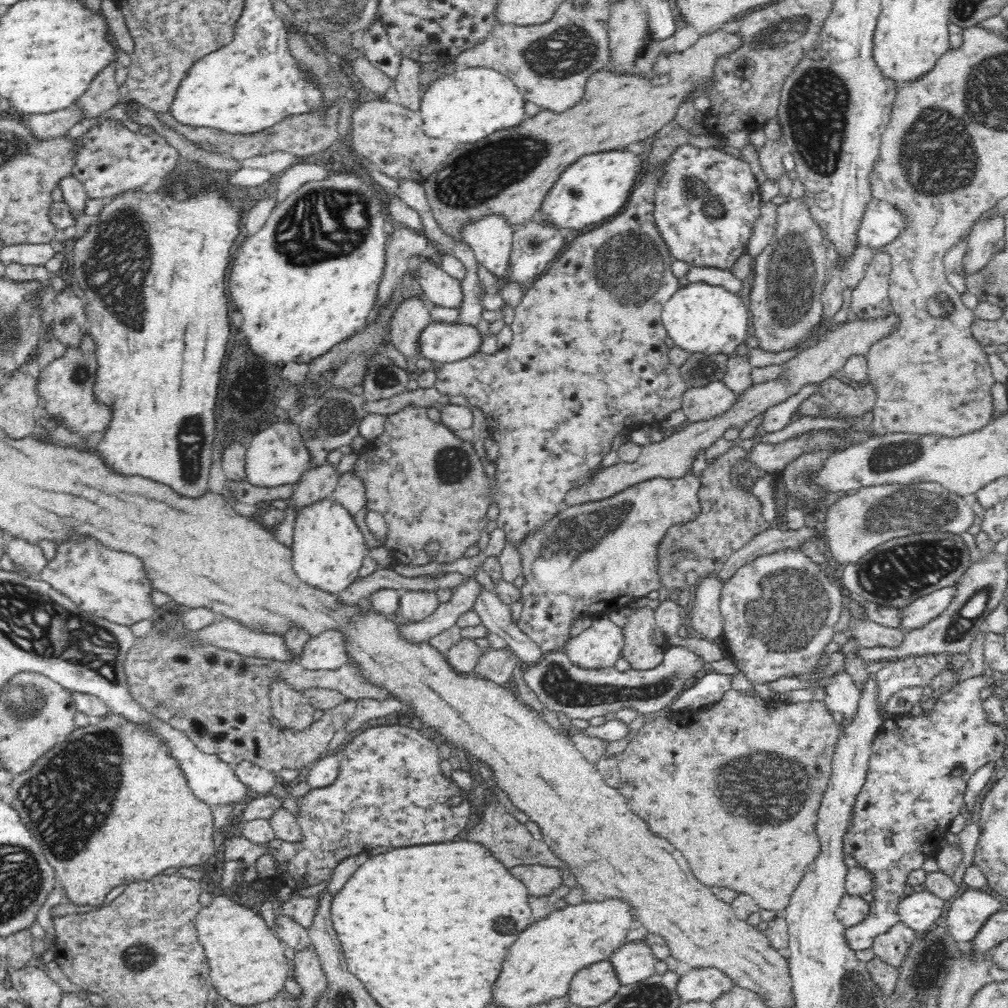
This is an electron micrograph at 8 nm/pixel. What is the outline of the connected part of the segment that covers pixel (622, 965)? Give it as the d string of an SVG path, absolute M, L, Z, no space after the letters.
M644 939L624 943L609 959L622 985L632 984L656 972L656 958L652 947Z

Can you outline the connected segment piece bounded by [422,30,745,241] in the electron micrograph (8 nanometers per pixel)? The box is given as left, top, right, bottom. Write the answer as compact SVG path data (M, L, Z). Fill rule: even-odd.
M716 30L700 34L700 38L682 52L670 52L666 58L672 62L672 70L666 74L644 76L640 72L612 72L598 70L590 76L586 86L586 96L574 108L564 112L540 110L538 114L524 118L520 124L512 128L502 128L492 132L490 136L468 143L453 151L445 161L441 162L422 182L426 198L431 206L433 217L442 229L461 241L457 230L468 219L477 219L482 215L504 214L512 224L524 223L532 218L539 209L542 197L548 192L550 184L559 178L566 167L569 167L581 156L623 150L632 142L649 140L658 130L670 123L686 100L698 93L708 95L715 85L715 68L717 61L743 48L744 37L740 32Z

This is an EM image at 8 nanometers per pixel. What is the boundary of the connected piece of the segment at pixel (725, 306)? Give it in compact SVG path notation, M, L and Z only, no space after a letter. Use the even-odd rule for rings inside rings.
M696 282L679 288L664 302L660 321L667 336L683 351L730 355L747 338L749 313L736 293L728 292L722 286Z

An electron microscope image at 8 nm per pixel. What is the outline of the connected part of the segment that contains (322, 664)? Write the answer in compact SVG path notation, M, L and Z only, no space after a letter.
M329 630L321 635L310 637L302 647L298 662L312 670L338 670L351 663L345 653L345 642L338 631Z

